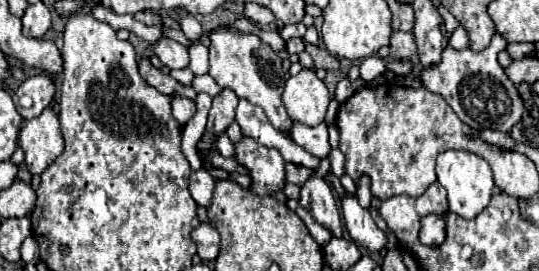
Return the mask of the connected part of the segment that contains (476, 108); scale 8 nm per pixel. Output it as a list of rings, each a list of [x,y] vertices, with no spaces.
[[[493,36],[491,46],[473,52],[471,48],[467,50],[453,50],[447,46],[443,50],[443,60],[437,66],[423,68],[413,72],[413,76],[421,78],[425,88],[443,96],[445,102],[453,108],[453,112],[473,130],[499,130],[509,134],[511,128],[521,120],[523,116],[523,100],[517,94],[515,84],[509,80],[505,74],[503,66],[497,62],[497,54],[505,50],[507,42],[501,36]]]

